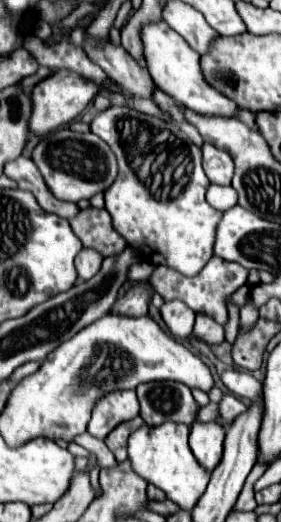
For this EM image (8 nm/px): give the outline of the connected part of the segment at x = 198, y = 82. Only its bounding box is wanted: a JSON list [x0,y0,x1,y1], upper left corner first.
[140,21,238,117]

